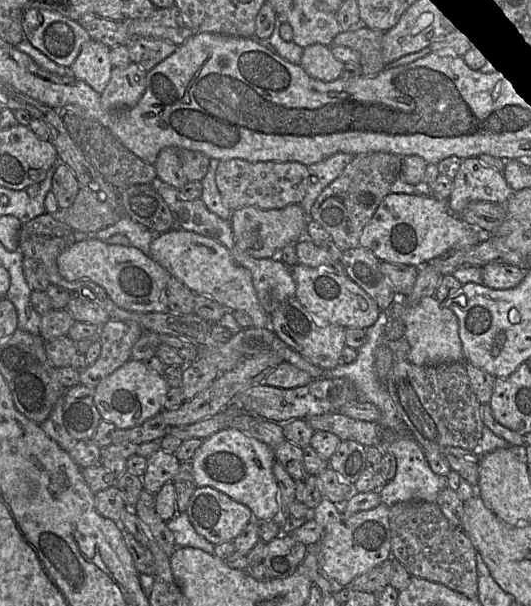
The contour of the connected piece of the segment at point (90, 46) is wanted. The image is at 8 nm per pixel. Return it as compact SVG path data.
M90 39L70 66L70 73L101 94L109 82L112 69L110 47Z

